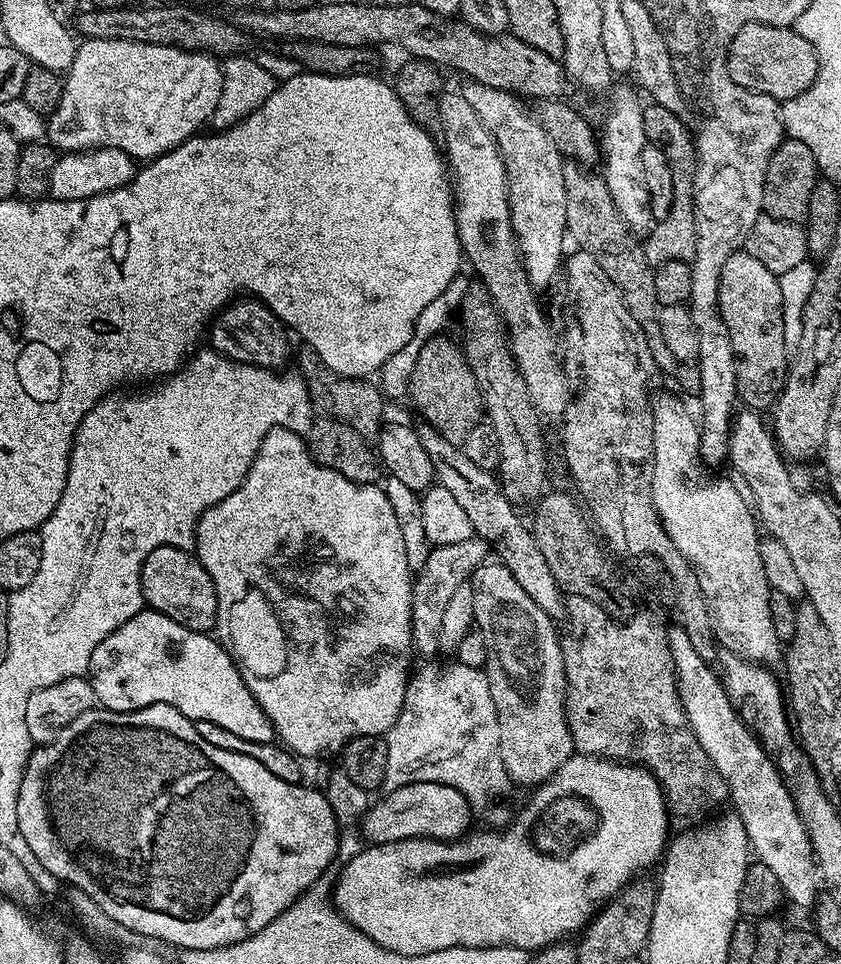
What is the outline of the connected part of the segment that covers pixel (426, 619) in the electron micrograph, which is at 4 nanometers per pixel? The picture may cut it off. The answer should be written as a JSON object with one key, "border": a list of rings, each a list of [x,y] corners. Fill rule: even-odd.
{"border":[[[479,538],[441,544],[429,551],[426,562],[415,573],[412,581],[412,647],[417,653],[420,651],[424,656],[432,656],[438,652],[442,613],[446,611],[454,590],[465,584],[477,567],[489,559],[488,552],[488,541]]]}

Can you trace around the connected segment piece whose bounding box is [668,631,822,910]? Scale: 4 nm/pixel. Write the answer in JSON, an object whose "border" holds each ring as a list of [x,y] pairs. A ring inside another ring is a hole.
{"border":[[[682,632],[668,635],[676,689],[686,710],[688,725],[694,730],[702,750],[728,783],[730,804],[745,824],[746,834],[755,859],[765,863],[778,878],[787,903],[796,908],[811,909],[816,903],[822,880],[818,875],[816,857],[812,854],[812,843],[804,829],[802,818],[796,809],[796,802],[782,777],[775,759],[756,739],[751,728],[740,717],[719,675],[712,673],[709,661],[703,660]]]}

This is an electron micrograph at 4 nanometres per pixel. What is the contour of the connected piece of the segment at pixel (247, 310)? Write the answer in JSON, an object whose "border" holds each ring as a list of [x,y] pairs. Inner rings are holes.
{"border":[[[240,298],[229,304],[211,325],[210,336],[211,332],[211,347],[226,358],[237,360],[239,364],[253,364],[259,368],[280,370],[288,360],[289,333],[270,309],[258,299]]]}

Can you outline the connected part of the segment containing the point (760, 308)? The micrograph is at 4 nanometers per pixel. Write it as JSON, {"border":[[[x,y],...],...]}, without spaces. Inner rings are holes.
{"border":[[[734,251],[730,258],[726,258],[726,266],[722,266],[718,306],[734,346],[737,397],[743,403],[745,400],[749,409],[764,410],[767,404],[769,407],[770,397],[779,393],[790,363],[790,342],[784,333],[780,277],[766,270],[766,266],[762,266],[751,251]]]}

